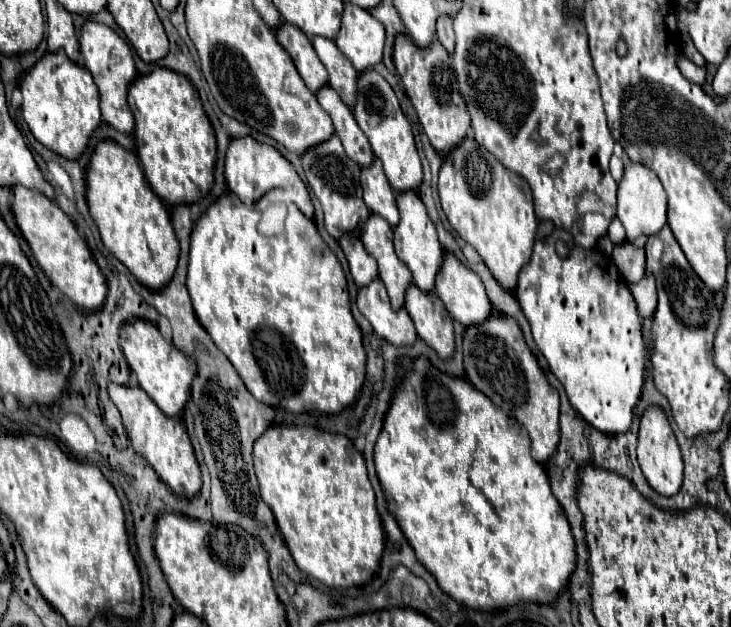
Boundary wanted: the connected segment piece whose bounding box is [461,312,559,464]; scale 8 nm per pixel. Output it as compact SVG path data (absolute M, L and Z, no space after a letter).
M493 312L487 322L465 328L461 348L467 380L529 430L531 456L543 464L559 444L559 394L547 384L543 372L539 372L541 368L537 366L519 324L515 324L511 316Z

